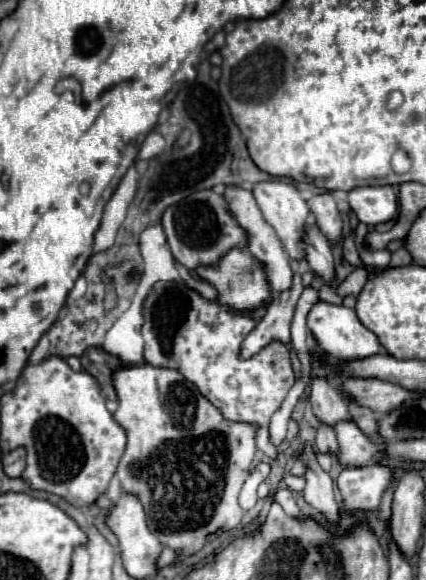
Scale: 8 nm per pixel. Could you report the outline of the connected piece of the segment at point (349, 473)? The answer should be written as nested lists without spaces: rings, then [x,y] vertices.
[[[371,464],[367,468],[343,468],[337,478],[337,488],[343,496],[343,506],[349,512],[379,510],[381,494],[391,482],[391,468]]]

